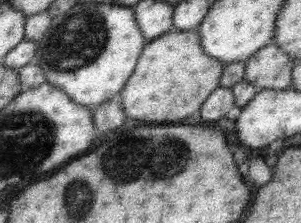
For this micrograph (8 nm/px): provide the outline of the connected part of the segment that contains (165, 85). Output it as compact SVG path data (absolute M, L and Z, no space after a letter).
M197 29L169 31L147 42L136 65L121 91L121 105L129 119L147 123L179 121L199 111L209 93L219 87L225 66L203 51Z

